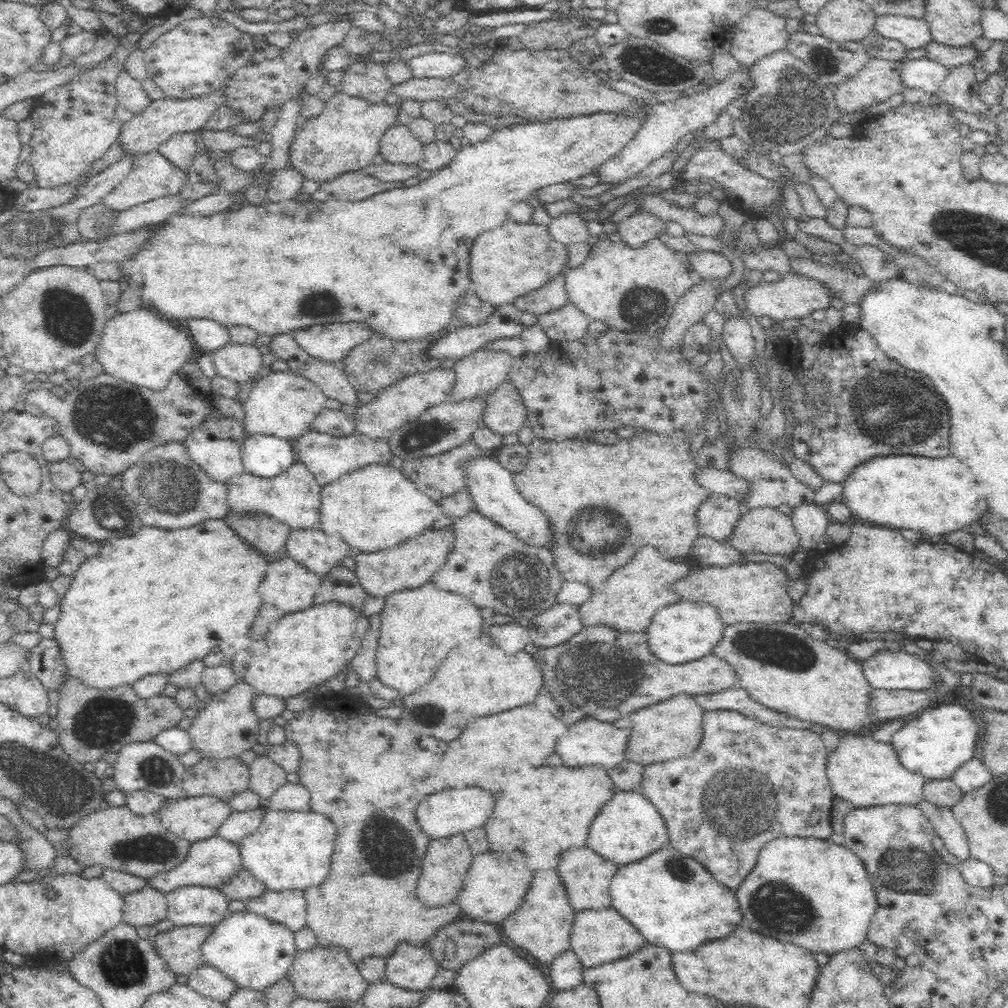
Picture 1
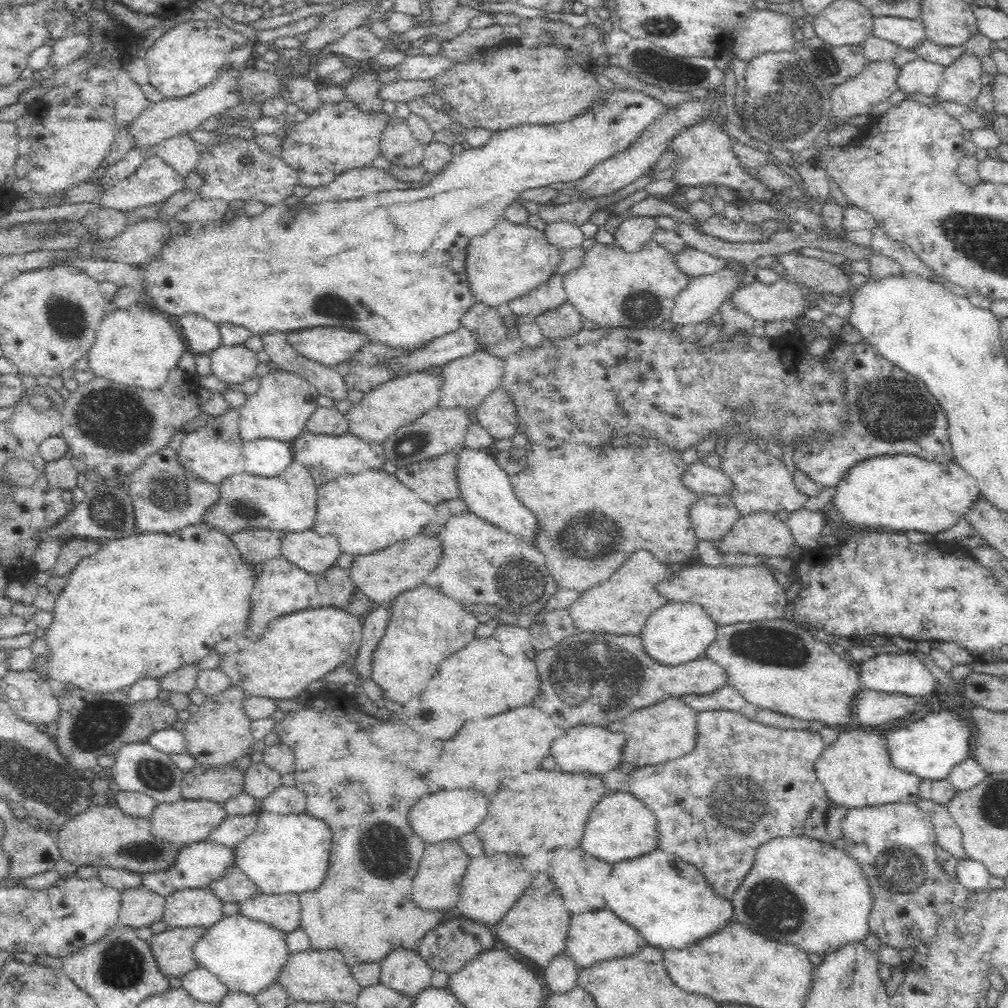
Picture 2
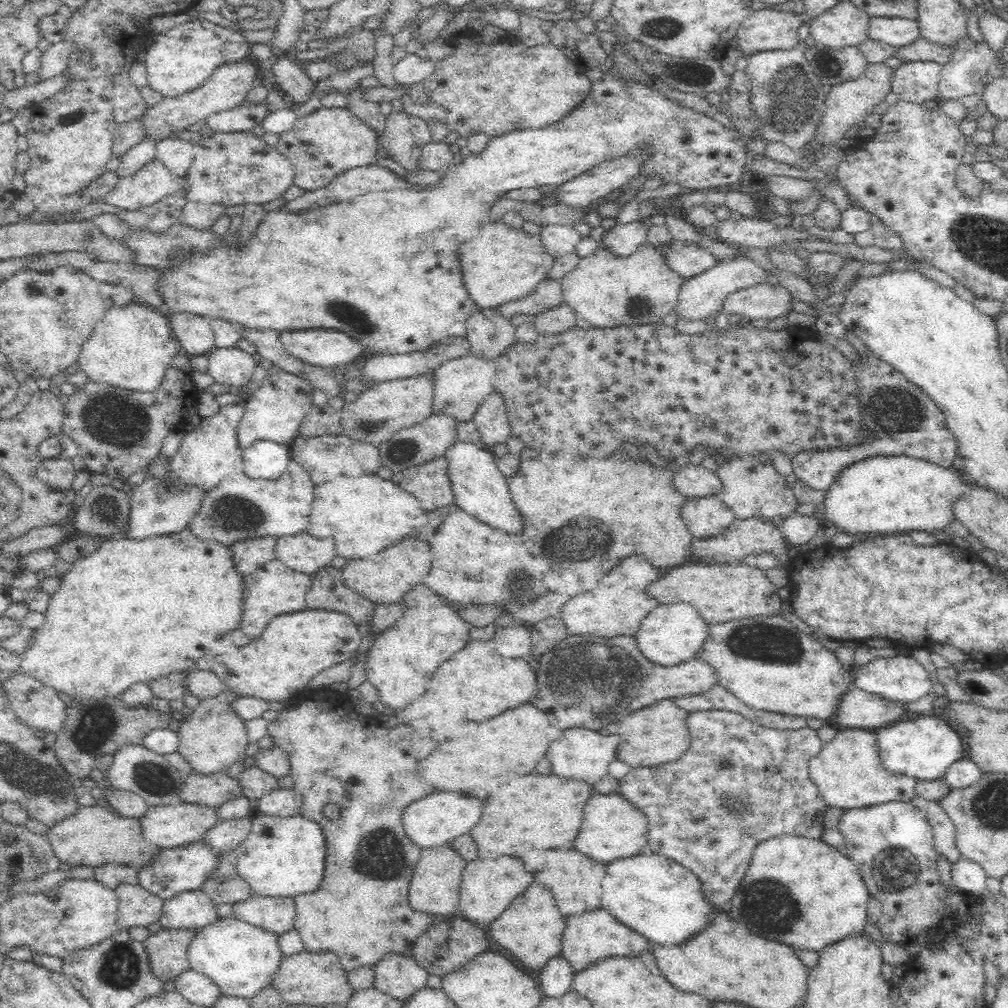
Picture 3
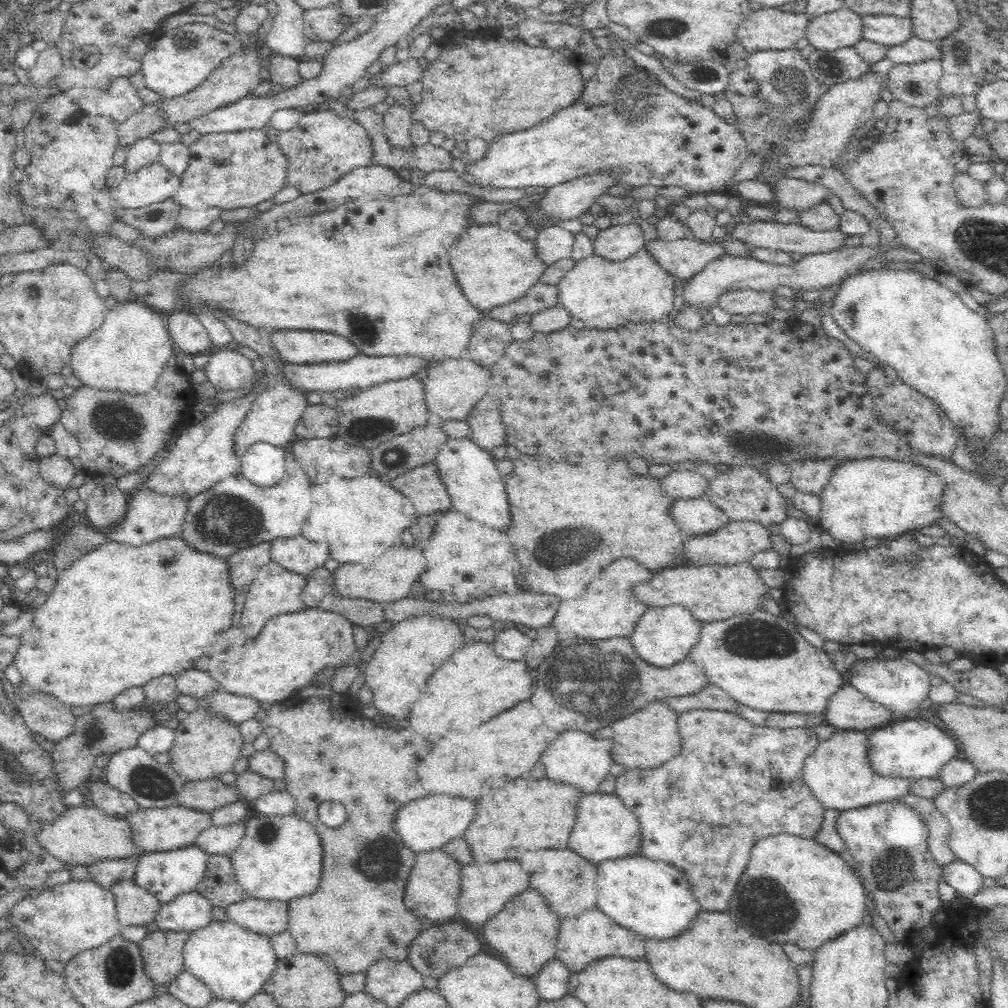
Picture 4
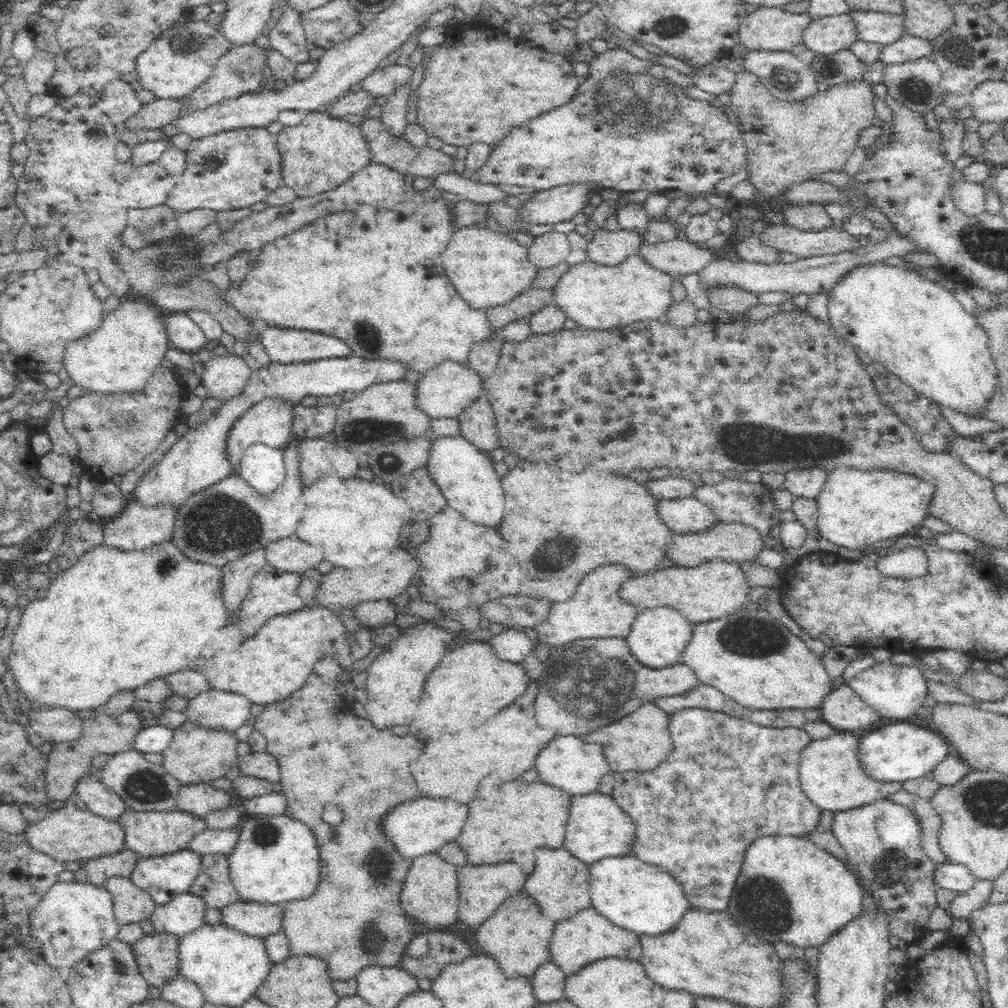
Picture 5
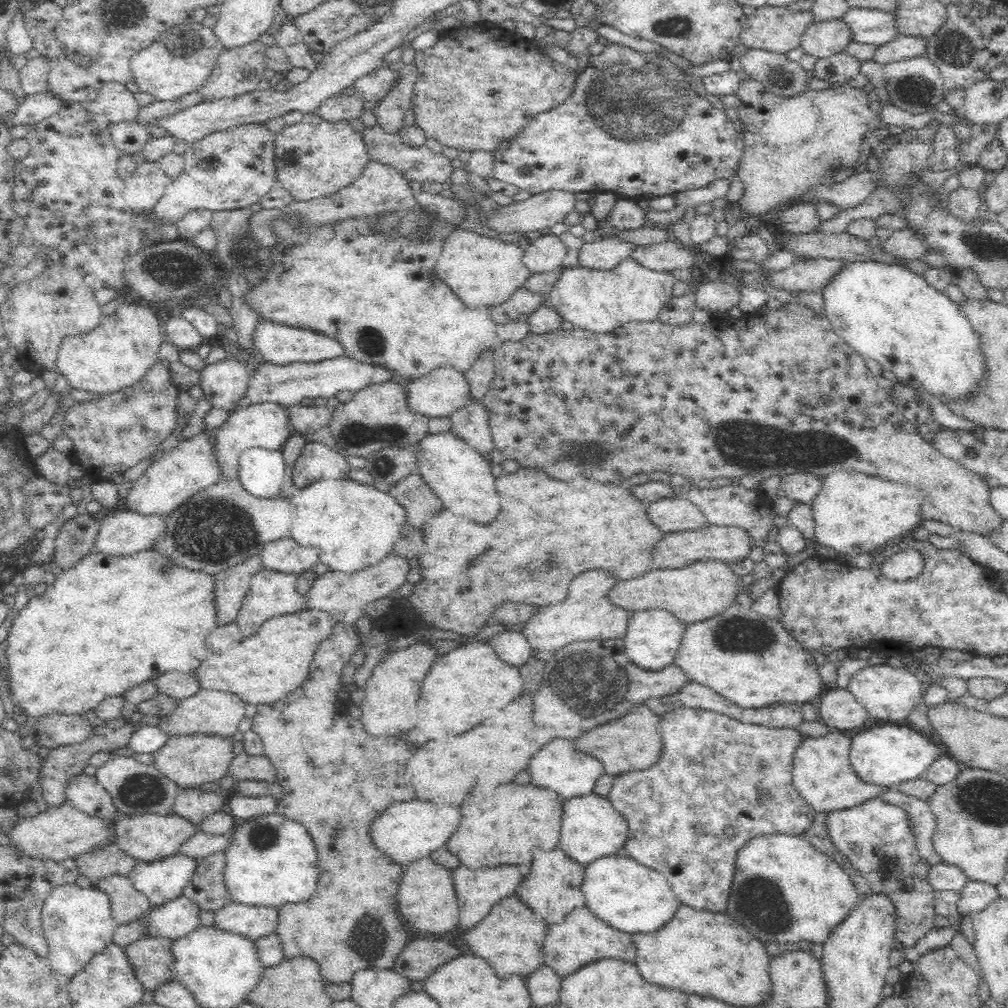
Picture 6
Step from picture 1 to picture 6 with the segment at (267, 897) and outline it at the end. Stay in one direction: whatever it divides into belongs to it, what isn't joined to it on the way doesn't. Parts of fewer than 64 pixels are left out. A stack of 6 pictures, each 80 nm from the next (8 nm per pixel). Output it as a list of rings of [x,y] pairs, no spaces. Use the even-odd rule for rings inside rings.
[[[232,901],[214,911],[214,926],[235,932],[250,940],[276,933],[278,909],[264,905],[247,905]]]

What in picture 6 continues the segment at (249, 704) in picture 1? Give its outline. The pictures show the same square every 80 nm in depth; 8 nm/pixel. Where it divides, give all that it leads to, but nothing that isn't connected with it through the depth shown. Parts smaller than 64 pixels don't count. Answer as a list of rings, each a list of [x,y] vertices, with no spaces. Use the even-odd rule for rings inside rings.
[[[176,733],[153,754],[156,768],[183,790],[198,787],[205,782],[217,782],[228,775],[230,764],[234,759],[234,742],[231,736],[220,736],[218,733]]]

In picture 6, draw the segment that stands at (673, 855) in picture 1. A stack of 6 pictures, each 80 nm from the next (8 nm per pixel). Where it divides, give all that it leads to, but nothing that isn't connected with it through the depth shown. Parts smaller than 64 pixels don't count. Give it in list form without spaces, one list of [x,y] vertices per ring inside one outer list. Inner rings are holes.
[[[624,853],[602,857],[586,865],[586,880],[582,890],[586,897],[586,907],[594,915],[631,935],[659,930],[684,905],[660,871],[645,867]]]

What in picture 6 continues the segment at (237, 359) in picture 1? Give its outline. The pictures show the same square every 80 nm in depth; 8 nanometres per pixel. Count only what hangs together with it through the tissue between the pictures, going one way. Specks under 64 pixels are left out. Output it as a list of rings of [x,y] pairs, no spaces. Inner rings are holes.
[[[212,359],[212,362],[206,363],[204,370],[199,373],[204,398],[211,403],[212,407],[231,409],[247,391],[250,372],[240,359],[219,361]]]

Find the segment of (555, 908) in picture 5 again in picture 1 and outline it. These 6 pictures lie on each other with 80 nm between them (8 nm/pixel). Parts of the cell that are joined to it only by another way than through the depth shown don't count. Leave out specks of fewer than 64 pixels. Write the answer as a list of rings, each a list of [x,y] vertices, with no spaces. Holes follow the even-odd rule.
[[[586,845],[580,848],[580,850],[574,850],[570,856],[564,856],[560,860],[560,866],[558,866],[556,876],[560,879],[558,881],[559,883],[562,880],[566,882],[562,887],[566,888],[567,895],[565,896],[568,897],[567,902],[572,902],[571,907],[577,913],[577,911],[581,910],[600,910],[611,906],[610,883],[618,868],[619,865],[614,861],[600,856],[594,849]]]

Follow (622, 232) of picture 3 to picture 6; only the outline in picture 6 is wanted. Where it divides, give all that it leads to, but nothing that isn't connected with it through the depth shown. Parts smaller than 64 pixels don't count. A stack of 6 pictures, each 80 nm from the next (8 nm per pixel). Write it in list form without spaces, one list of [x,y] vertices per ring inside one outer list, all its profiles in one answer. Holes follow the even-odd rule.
[[[602,235],[593,241],[588,240],[580,248],[580,265],[596,269],[616,268],[636,247],[634,241],[622,239],[620,235]]]

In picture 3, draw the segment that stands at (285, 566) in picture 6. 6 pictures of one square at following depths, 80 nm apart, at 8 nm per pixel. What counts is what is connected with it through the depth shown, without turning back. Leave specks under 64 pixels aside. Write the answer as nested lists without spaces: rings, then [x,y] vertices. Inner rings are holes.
[[[306,531],[279,536],[275,558],[288,568],[311,576],[336,558],[336,544],[332,538],[320,540]]]

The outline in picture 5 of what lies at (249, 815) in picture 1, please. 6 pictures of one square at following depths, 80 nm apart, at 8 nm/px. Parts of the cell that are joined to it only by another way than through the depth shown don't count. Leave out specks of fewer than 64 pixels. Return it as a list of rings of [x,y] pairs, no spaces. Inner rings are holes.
[[[206,827],[206,830],[203,830],[200,834],[196,834],[190,840],[190,846],[188,848],[198,851],[201,855],[228,855],[236,848],[238,840],[240,840],[239,827],[227,829]]]

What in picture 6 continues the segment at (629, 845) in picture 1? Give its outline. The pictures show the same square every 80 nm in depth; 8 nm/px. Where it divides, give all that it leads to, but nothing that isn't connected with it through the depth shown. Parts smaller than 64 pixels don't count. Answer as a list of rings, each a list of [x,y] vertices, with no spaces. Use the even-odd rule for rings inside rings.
[[[596,793],[566,799],[560,830],[560,847],[576,862],[588,865],[599,858],[623,853],[629,839],[630,825],[608,797]]]

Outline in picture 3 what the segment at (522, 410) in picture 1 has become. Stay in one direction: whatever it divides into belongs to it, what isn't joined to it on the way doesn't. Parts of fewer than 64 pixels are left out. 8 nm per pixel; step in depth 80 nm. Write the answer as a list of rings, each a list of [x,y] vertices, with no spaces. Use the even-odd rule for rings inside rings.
[[[493,391],[480,404],[472,418],[482,434],[484,444],[488,446],[505,443],[512,436],[506,401],[503,398],[502,393]]]

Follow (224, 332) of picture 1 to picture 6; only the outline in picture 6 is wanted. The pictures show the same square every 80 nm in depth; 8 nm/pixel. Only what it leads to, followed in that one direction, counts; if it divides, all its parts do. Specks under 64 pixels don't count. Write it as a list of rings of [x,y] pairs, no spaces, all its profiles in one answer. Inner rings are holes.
[[[181,315],[172,316],[162,325],[165,338],[179,350],[197,350],[207,340],[187,319]]]

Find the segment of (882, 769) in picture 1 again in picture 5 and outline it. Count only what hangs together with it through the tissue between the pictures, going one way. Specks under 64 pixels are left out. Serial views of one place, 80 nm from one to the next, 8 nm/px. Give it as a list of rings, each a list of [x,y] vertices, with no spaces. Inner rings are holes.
[[[836,732],[825,739],[813,739],[800,756],[800,784],[804,793],[820,810],[836,811],[858,808],[876,800],[888,799],[892,794],[903,791],[904,781],[874,779],[864,772],[860,764],[860,733]]]

